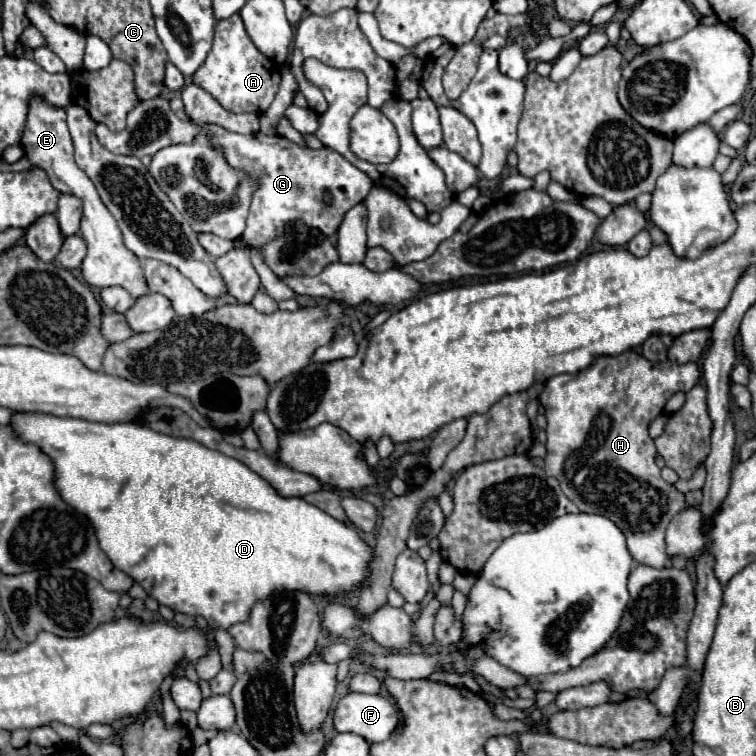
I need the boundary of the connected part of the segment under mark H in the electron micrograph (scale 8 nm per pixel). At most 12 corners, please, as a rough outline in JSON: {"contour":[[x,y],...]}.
{"contour":[[636,351],[554,375],[544,471],[608,517],[634,561],[672,567],[692,507],[648,425],[700,381]]}

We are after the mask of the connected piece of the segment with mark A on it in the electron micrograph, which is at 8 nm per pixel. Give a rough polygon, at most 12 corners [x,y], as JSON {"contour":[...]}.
{"contour":[[238,13],[192,77],[232,113],[266,113],[280,69]]}

